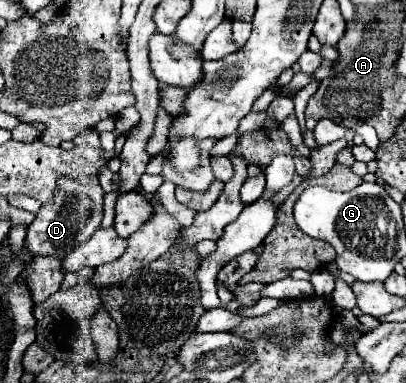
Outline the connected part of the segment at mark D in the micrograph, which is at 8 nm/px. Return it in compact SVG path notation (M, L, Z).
M95 175L91 177L59 177L53 199L47 205L41 205L35 221L27 227L27 249L33 255L69 255L89 241L95 229L101 225L103 217L103 189Z

